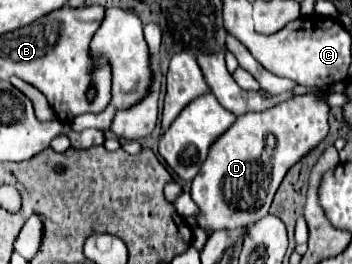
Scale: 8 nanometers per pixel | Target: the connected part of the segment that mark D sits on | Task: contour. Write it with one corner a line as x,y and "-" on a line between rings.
304,93
262,113
240,115
232,129
210,149
208,159
192,181
192,199
200,207
198,225
214,231
236,229
268,215
274,193
288,169
312,153
328,135
328,113
330,107
324,93

